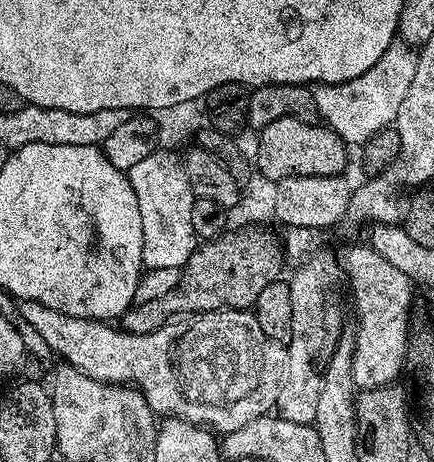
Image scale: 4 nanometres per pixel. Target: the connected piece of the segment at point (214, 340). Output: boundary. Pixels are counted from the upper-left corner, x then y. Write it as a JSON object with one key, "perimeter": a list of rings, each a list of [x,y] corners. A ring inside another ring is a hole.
{"perimeter":[[[36,301],[23,302],[21,309],[25,319],[32,321],[32,325],[36,325],[36,330],[40,333],[40,337],[44,337],[44,341],[48,341],[51,352],[53,352],[57,358],[59,355],[62,361],[65,361],[69,366],[80,369],[83,373],[92,376],[96,381],[100,381],[101,383],[116,383],[137,387],[138,390],[142,392],[143,397],[148,401],[148,405],[153,409],[155,416],[185,419],[187,424],[205,425],[215,432],[225,433],[227,431],[240,429],[240,425],[248,425],[248,421],[256,421],[256,417],[271,414],[276,408],[281,378],[284,377],[286,373],[287,348],[283,346],[283,344],[276,342],[274,339],[269,339],[268,336],[266,336],[264,329],[260,329],[260,321],[253,310],[227,307],[224,311],[192,313],[191,315],[183,315],[171,319],[169,323],[164,324],[160,329],[156,329],[150,335],[127,335],[119,330],[117,326],[111,325],[109,322],[96,319],[81,319],[80,317],[65,315],[56,309],[48,309],[48,305],[40,305]]]}

